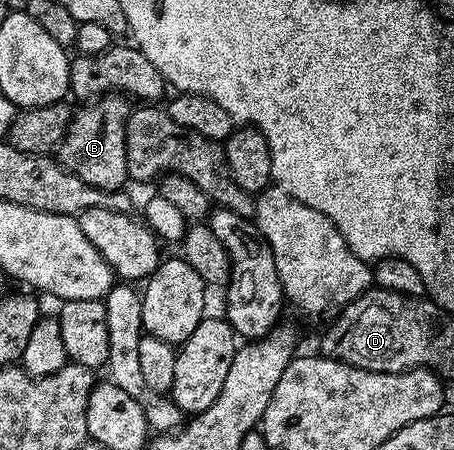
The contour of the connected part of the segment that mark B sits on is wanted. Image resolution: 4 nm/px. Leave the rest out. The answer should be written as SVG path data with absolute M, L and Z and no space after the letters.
M107 94L82 106L70 118L64 138L58 143L56 159L76 178L88 182L105 192L117 192L127 183L126 174L126 119L130 117L132 104L125 95Z

